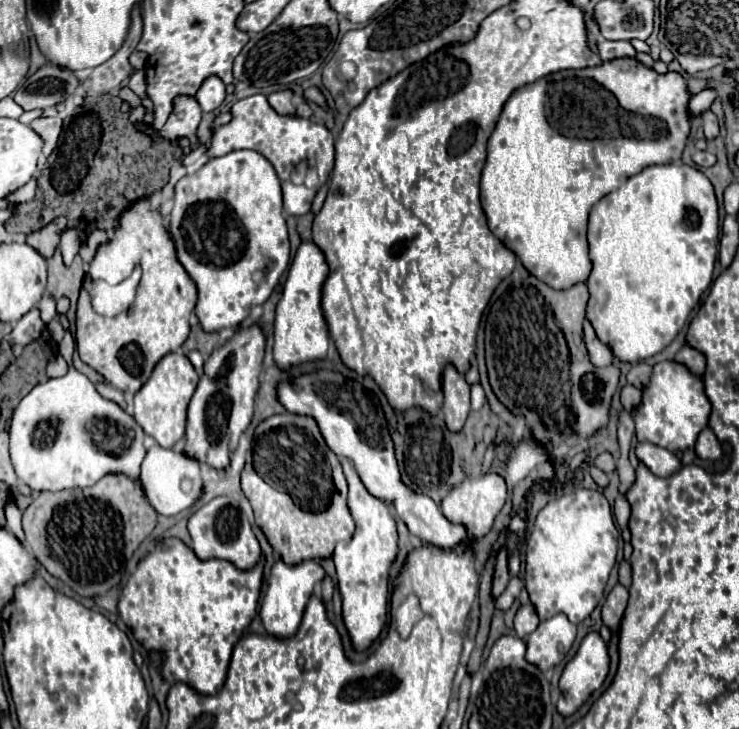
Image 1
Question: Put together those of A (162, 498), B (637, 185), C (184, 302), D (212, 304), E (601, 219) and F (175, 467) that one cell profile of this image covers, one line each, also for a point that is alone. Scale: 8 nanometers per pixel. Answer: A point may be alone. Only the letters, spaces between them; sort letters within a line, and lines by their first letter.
A F
B E
C
D

